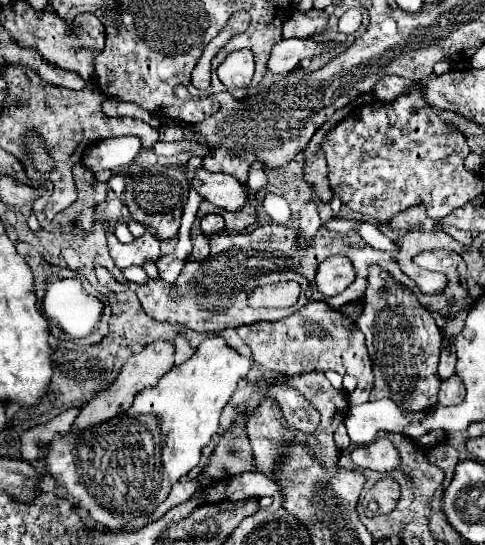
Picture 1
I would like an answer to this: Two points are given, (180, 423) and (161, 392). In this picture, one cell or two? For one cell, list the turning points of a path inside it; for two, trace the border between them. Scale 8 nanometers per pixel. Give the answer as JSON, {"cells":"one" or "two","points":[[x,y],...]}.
{"cells":"one","points":[[178,407]]}

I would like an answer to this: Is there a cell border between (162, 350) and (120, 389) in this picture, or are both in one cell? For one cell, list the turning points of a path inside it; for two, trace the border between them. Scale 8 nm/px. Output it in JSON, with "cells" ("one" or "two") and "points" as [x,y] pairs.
{"cells":"one","points":[[145,365]]}

